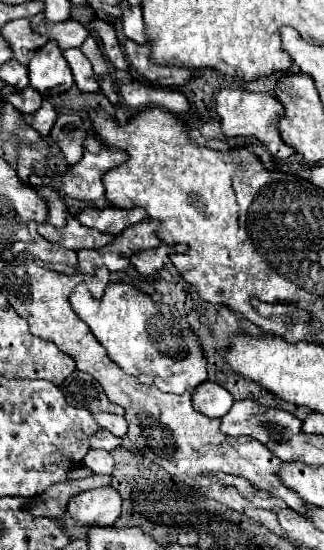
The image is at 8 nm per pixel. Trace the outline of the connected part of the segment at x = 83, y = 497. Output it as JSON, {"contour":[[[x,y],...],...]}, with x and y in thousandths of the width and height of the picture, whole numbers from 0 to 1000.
{"contour":[[[343,884],[250,895],[213,909],[213,938],[250,956],[349,956],[373,938],[373,902]]]}

